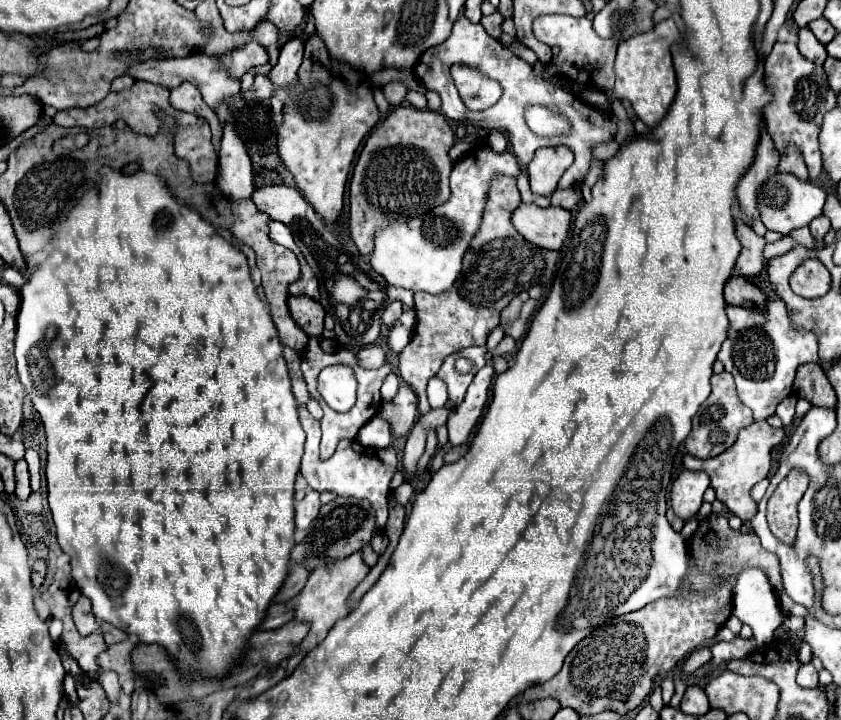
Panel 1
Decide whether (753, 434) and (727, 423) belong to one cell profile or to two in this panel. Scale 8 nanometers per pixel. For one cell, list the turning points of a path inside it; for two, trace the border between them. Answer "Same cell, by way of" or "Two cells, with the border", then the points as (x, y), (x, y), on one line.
Two cells, with the border (688, 454), (700, 459), (717, 457), (720, 453), (724, 453), (724, 451), (732, 447), (738, 438), (739, 432), (744, 427), (752, 425), (755, 420)

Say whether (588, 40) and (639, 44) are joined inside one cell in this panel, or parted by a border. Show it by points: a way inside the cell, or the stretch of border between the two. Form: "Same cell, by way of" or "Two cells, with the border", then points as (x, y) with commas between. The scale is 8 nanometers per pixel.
Two cells, with the border (611, 96), (611, 94), (613, 93), (615, 83), (615, 58), (617, 55), (617, 48), (619, 44)

